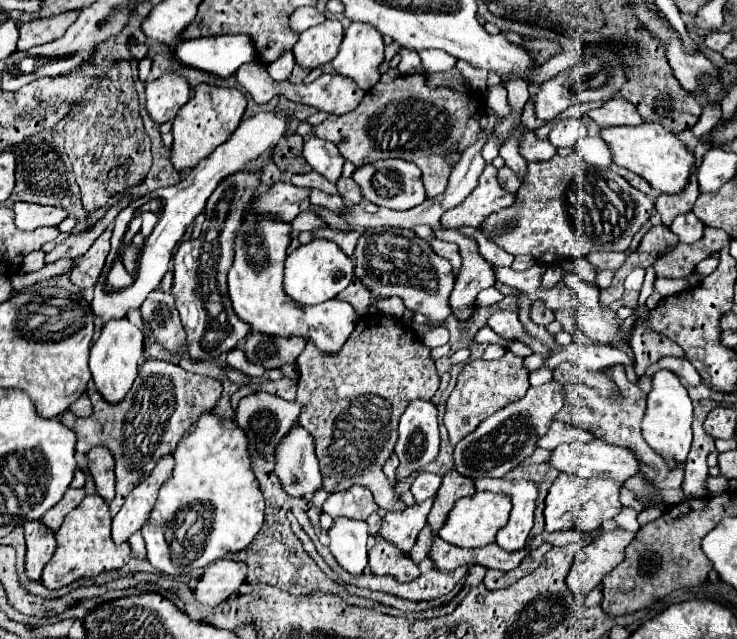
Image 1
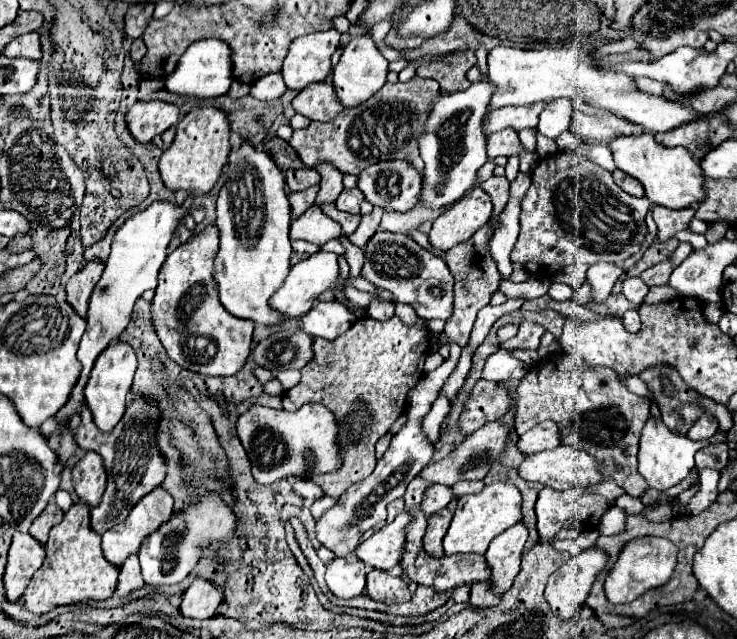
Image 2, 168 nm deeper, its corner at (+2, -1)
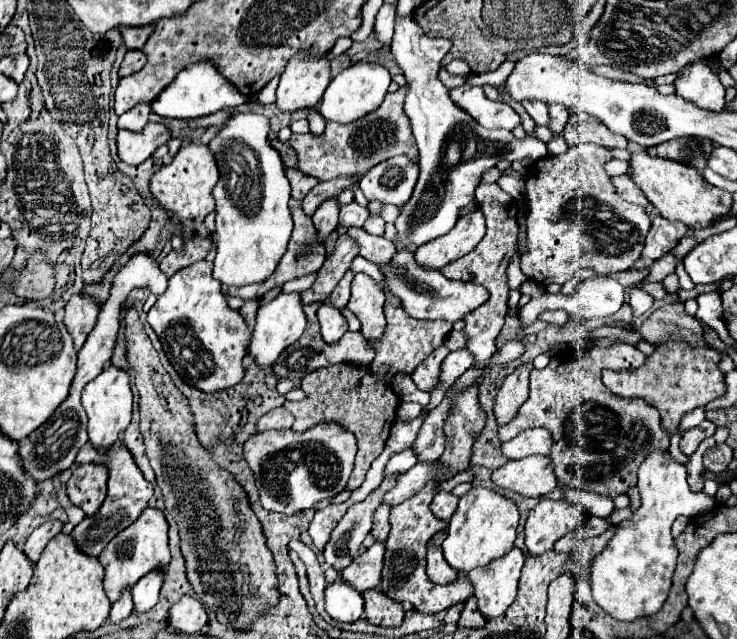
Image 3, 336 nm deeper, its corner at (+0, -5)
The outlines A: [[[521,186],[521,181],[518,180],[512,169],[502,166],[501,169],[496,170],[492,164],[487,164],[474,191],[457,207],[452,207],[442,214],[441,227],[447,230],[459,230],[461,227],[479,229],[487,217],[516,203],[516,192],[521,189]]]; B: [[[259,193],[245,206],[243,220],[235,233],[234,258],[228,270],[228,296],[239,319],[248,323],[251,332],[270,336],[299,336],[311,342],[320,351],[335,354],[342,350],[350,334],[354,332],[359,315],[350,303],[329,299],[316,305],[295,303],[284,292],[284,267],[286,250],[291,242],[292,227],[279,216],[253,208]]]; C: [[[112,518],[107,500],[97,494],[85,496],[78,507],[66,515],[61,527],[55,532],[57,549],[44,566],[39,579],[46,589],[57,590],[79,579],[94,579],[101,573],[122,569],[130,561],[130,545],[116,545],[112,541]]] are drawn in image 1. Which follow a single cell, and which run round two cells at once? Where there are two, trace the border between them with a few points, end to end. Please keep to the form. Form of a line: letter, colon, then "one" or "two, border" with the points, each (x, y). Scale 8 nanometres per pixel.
A: two, border (497, 170), (497, 182), (505, 190), (515, 194)
B: one
C: one

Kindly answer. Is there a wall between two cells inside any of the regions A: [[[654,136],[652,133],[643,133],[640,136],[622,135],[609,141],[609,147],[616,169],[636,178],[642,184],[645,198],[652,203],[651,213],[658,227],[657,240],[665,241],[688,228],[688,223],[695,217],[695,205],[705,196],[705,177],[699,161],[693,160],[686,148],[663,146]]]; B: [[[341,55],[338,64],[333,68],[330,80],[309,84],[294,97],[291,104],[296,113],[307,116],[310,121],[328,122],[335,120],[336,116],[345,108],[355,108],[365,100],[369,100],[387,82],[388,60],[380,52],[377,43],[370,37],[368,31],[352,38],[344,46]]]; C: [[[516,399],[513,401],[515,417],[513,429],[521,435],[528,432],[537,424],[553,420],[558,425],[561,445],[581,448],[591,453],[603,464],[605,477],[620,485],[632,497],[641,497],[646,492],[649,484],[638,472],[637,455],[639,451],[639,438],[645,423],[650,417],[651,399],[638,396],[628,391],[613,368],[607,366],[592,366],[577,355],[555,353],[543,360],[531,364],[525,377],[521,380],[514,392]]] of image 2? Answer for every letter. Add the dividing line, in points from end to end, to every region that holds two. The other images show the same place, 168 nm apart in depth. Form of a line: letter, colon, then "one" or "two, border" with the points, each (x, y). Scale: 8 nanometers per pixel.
A: two, border (652, 204), (659, 203), (674, 209), (694, 205)
B: two, border (330, 80), (337, 98), (345, 107)
C: one

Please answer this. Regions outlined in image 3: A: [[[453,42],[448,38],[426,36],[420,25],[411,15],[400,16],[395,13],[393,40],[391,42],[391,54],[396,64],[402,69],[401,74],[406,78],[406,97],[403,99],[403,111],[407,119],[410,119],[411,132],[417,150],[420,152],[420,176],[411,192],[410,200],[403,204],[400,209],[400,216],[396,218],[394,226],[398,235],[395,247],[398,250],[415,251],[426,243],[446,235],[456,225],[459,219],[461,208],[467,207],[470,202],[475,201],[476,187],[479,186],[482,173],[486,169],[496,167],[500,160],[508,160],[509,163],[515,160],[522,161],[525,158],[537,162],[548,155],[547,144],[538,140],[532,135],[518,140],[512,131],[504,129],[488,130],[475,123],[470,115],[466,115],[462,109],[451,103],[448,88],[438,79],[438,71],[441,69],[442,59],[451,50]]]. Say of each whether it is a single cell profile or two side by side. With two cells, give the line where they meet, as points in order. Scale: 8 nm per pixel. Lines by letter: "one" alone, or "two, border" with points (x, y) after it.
A: one

